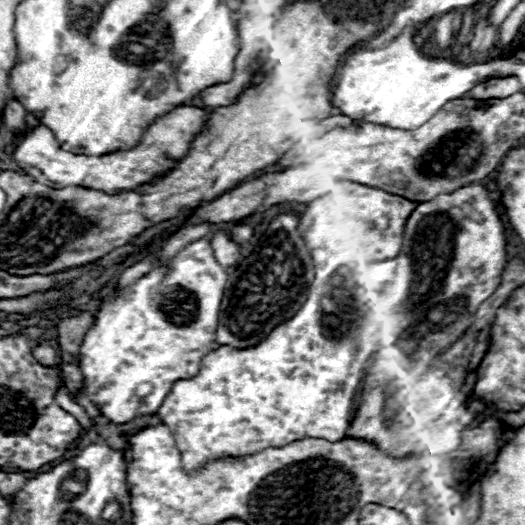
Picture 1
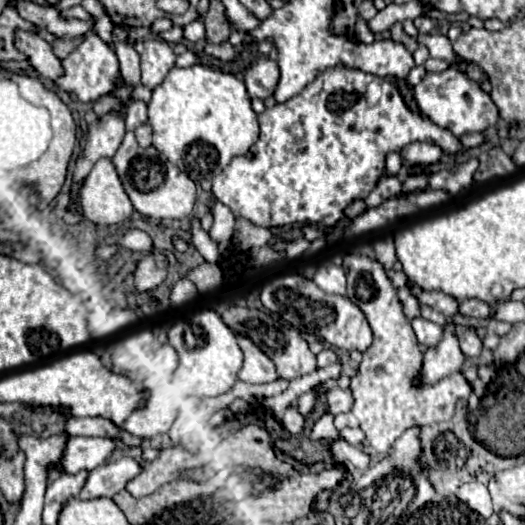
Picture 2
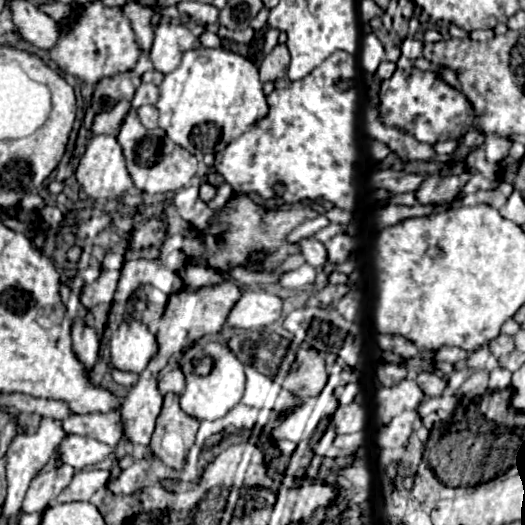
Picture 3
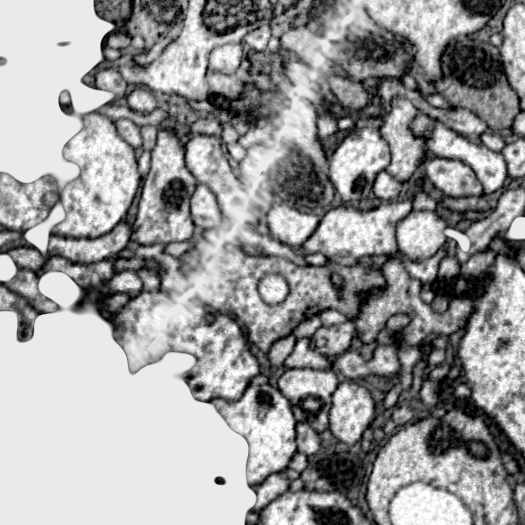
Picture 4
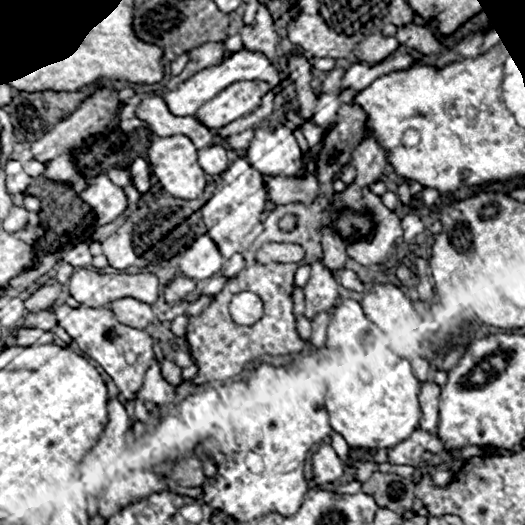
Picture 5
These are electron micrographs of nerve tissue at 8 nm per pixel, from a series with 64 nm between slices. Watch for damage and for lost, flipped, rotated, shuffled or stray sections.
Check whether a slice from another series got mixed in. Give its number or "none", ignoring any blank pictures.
1

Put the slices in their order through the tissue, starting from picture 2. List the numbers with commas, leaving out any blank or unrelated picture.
2, 3, 4, 5

